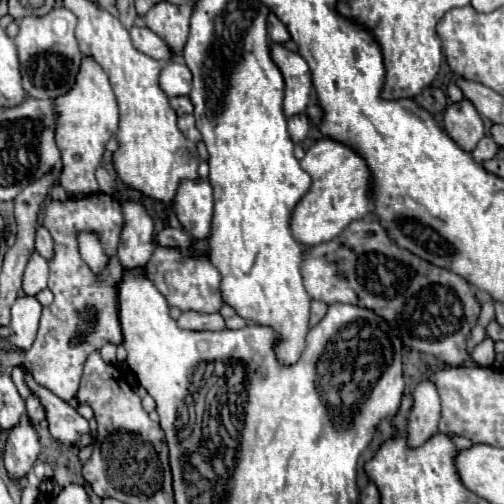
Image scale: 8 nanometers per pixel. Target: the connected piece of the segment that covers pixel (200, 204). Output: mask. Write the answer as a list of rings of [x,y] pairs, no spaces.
[[[181,180],[173,198],[173,210],[189,236],[207,238],[213,214],[213,188],[207,180]]]

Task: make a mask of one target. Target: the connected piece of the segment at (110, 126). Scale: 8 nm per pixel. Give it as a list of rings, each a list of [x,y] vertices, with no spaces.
[[[83,58],[83,68],[79,70],[79,80],[75,82],[75,88],[71,88],[67,96],[59,96],[59,100],[55,100],[55,106],[59,112],[55,140],[63,158],[59,184],[69,198],[85,198],[99,192],[95,170],[103,162],[107,142],[117,134],[119,128],[117,100],[107,74],[91,58]]]

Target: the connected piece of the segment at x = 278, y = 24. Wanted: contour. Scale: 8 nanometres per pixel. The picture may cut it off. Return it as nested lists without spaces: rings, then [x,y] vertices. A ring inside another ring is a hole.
[[[271,12],[267,16],[267,30],[269,30],[269,38],[271,42],[277,42],[277,44],[285,44],[289,40],[289,32],[285,28],[285,24]]]

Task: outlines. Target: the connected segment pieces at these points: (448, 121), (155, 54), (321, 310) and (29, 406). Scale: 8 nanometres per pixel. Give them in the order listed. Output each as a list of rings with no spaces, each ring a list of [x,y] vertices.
[[[469,100],[451,104],[443,114],[441,128],[465,152],[473,152],[477,142],[485,136],[483,120]]]
[[[131,28],[131,40],[135,44],[137,50],[141,50],[143,54],[155,58],[155,60],[165,60],[169,62],[173,58],[173,50],[167,46],[167,42],[163,38],[159,38],[153,30],[149,28]]]
[[[313,300],[311,302],[311,326],[315,326],[325,316],[325,312],[327,312],[327,304]]]
[[[29,396],[29,398],[25,400],[25,416],[27,416],[29,422],[35,424],[35,426],[43,420],[43,406],[39,404],[39,400],[37,400],[35,396]]]

